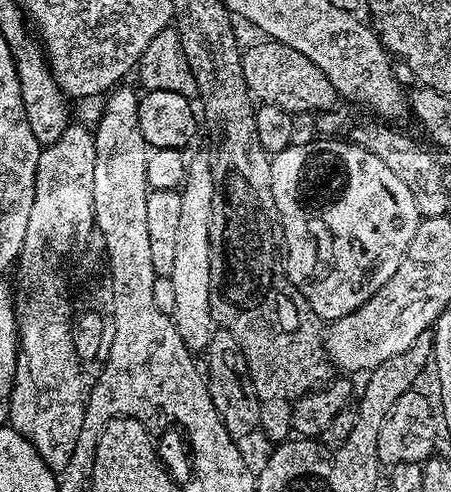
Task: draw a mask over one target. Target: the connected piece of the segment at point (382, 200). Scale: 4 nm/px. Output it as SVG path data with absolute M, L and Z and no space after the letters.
M320 137L317 143L296 141L292 146L282 149L282 153L271 156L274 201L276 202L278 223L282 228L284 272L288 274L288 280L296 286L298 293L302 293L302 297L306 297L310 309L314 309L314 313L318 313L321 320L324 321L346 317L346 313L350 313L366 301L370 301L370 297L374 297L374 293L378 293L378 289L382 289L382 285L386 285L386 281L390 281L390 277L394 277L398 265L402 265L402 257L406 257L410 241L414 241L414 233L422 218L410 189L406 189L406 185L402 185L401 179L382 161L378 161L378 157L374 157L374 153L366 153L366 149L362 149L357 143L351 141L339 143L338 140L339 138L336 137Z

